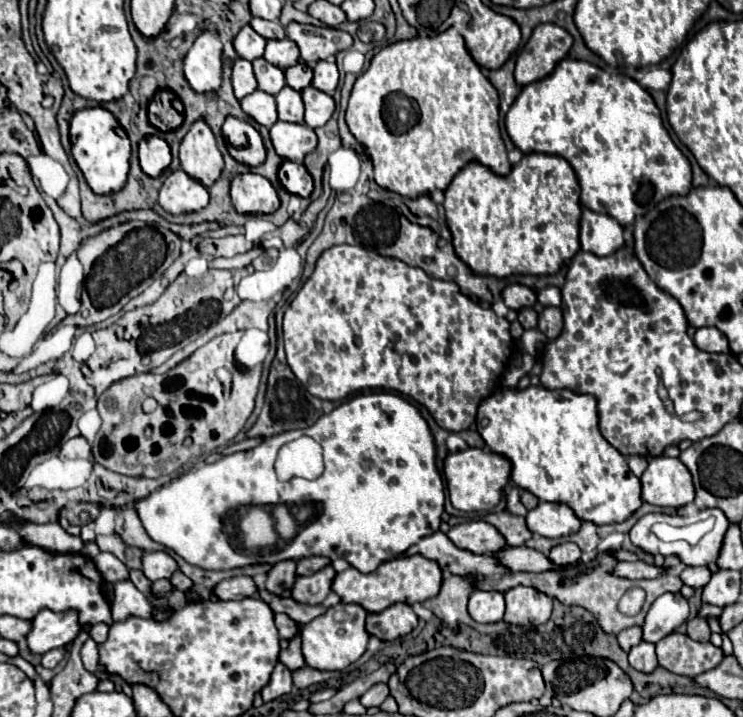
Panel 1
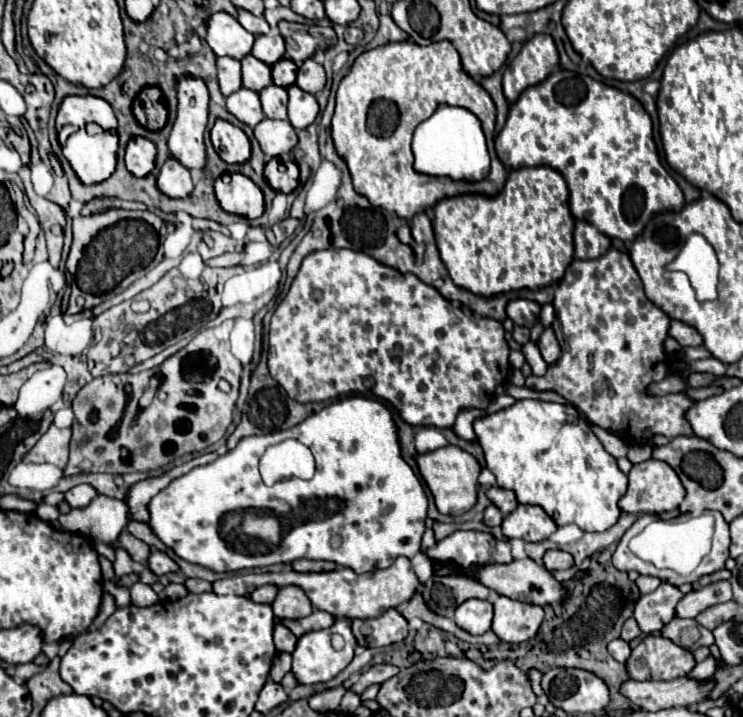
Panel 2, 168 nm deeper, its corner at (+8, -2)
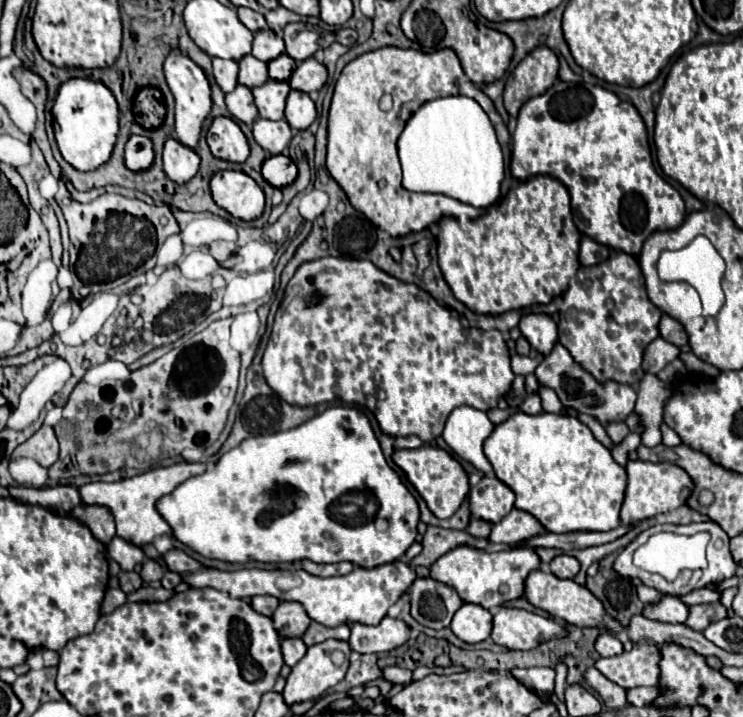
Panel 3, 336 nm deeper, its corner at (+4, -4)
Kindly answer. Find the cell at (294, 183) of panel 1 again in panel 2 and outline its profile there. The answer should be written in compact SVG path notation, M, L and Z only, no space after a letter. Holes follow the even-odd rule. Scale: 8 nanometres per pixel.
M282 157L270 159L264 169L268 185L280 193L292 193L298 187L298 175L300 175L298 165L292 159L282 159Z

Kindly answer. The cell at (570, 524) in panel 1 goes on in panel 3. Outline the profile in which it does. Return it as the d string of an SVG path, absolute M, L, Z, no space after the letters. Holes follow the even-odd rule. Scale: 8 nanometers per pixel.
M512 509L500 523L492 525L492 531L488 535L490 543L502 543L502 545L516 545L522 539L530 539L538 533L542 533L540 523L520 509Z

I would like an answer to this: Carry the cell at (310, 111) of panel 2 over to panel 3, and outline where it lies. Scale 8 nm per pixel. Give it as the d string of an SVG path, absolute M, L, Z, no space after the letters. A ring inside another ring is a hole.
M290 91L288 97L286 97L284 117L286 117L288 125L290 125L294 131L308 129L310 123L316 119L314 101L312 101L306 93L302 93L302 91Z

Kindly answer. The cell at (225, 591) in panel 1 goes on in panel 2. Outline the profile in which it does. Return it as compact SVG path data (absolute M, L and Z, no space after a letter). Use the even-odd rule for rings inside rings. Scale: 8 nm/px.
M398 557L390 567L376 569L364 575L356 575L352 569L334 569L330 573L244 573L244 575L232 575L226 579L214 581L214 593L216 595L250 595L256 587L262 585L298 585L306 591L312 605L320 611L326 611L334 617L348 617L348 619L370 619L382 615L386 609L398 607L404 601L410 601L420 585L418 575L412 569L410 559Z

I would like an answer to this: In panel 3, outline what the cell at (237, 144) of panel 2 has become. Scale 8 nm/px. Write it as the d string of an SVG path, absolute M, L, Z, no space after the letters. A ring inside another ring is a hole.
M216 117L208 129L208 147L214 157L234 163L244 163L250 147L238 123L230 117Z

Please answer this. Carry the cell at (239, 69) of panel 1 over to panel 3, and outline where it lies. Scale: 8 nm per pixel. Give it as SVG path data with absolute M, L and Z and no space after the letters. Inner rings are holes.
M214 57L212 71L214 71L214 79L216 79L218 87L224 93L230 93L238 85L238 63L236 61Z

